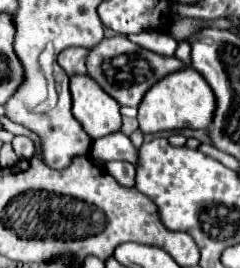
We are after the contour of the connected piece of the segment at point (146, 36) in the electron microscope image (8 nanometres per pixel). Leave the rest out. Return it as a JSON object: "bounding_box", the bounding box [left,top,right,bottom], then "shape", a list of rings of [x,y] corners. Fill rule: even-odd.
{"bounding_box":[127,30,177,56],"shape":[[[143,30],[143,32],[128,35],[127,38],[135,44],[141,44],[141,48],[145,50],[153,50],[165,56],[173,56],[177,50],[177,40],[171,34],[157,32],[157,30]]]}

